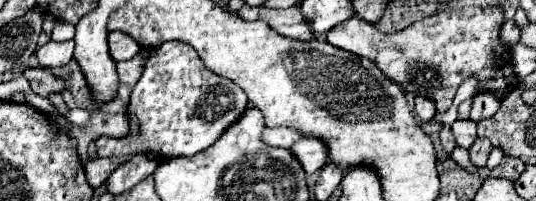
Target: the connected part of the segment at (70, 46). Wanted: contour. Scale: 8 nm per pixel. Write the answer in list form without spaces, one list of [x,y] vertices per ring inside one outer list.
[[[48,41],[44,47],[40,47],[36,51],[38,61],[44,67],[62,67],[72,59],[72,51],[74,51],[74,41]]]

